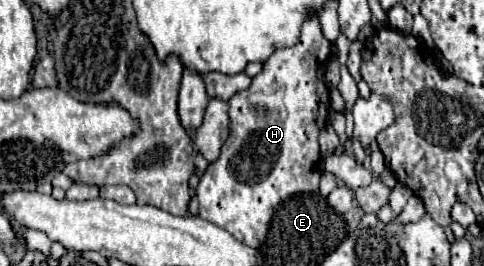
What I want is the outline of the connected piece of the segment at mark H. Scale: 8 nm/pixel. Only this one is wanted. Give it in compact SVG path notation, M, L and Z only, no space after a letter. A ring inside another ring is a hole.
M311 17L301 27L299 43L293 47L277 49L263 63L263 71L257 77L253 77L253 83L245 91L239 91L229 99L231 133L223 143L219 159L209 165L209 169L197 185L199 217L229 231L237 241L253 249L257 249L263 243L275 207L281 201L285 201L291 195L315 193L319 189L319 179L323 173L319 133L323 129L323 123L317 119L317 113L329 111L329 91L323 81L329 61L329 49L331 45L321 33L319 19Z

